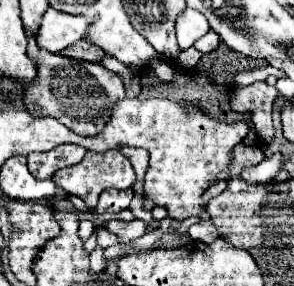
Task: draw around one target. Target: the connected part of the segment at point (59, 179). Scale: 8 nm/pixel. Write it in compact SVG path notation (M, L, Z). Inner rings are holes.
M86 151L86 157L80 165L68 167L68 169L60 169L52 175L52 181L62 187L66 193L80 197L88 209L92 209L98 203L98 195L108 189L108 187L116 187L116 189L126 189L132 187L136 181L136 173L128 161L128 157L124 157L120 151L108 151L108 153L96 153L96 151Z

